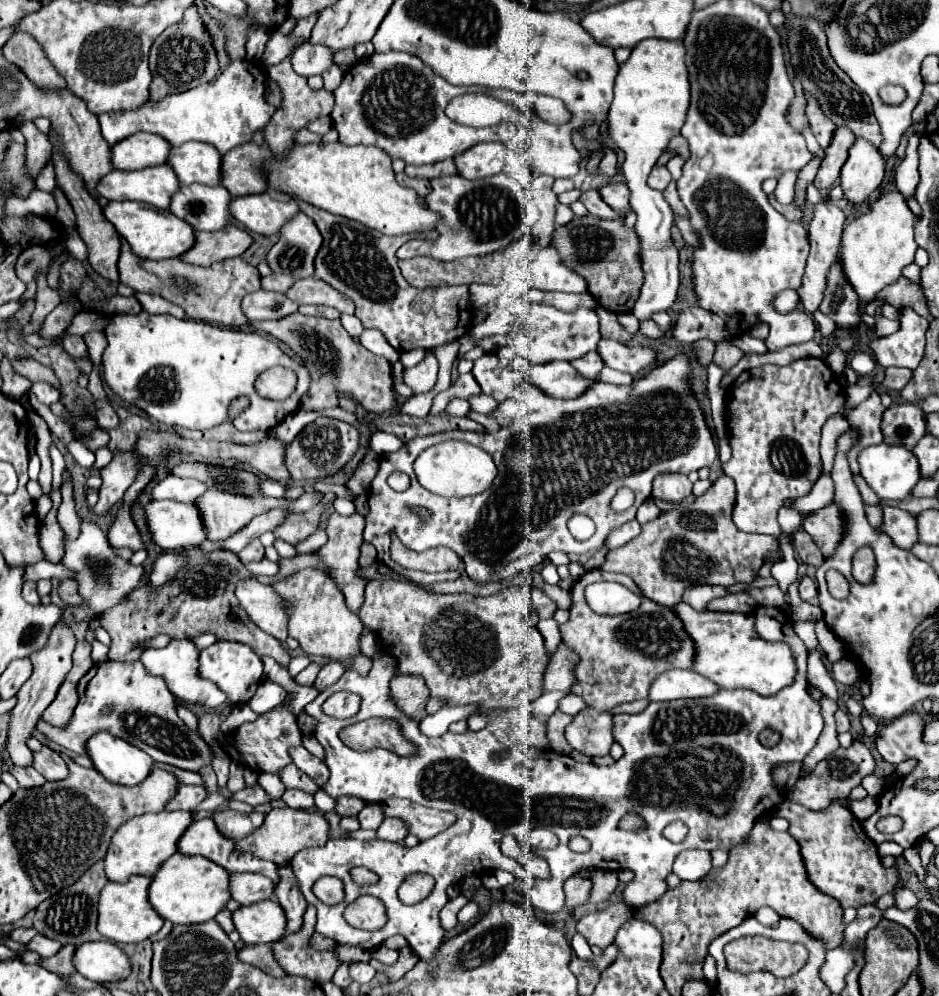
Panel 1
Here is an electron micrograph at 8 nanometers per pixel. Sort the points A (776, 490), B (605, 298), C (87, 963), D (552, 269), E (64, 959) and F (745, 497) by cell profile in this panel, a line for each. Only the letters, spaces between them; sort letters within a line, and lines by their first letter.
A F
B
C
D
E

